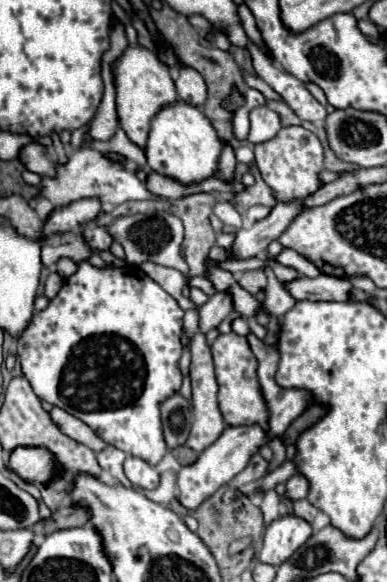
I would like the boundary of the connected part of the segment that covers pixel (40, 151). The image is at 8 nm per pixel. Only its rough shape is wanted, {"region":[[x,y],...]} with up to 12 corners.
{"region":[[43,144],[23,146],[17,158],[29,172],[55,178],[57,164]]}

